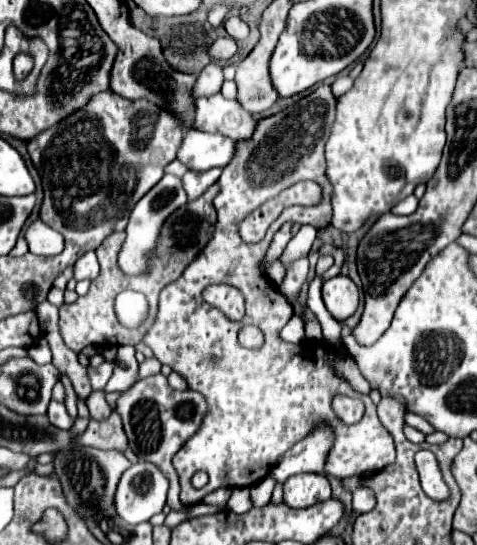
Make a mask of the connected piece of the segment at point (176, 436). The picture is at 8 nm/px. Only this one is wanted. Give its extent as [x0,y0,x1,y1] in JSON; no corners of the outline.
[117,373,207,509]

